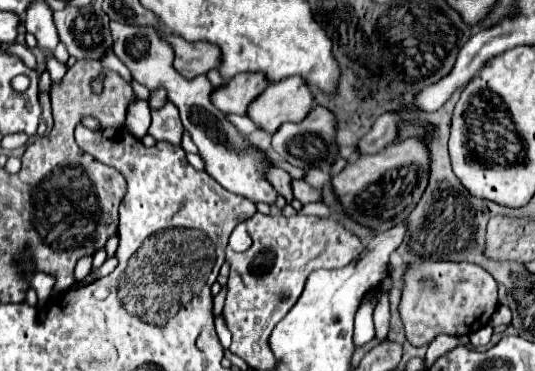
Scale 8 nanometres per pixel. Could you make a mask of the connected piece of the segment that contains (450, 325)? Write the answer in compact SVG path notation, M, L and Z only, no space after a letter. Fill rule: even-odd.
M423 262L411 266L405 274L403 298L399 312L403 318L407 340L423 346L439 334L467 336L487 324L497 308L497 282L481 266L471 262Z

